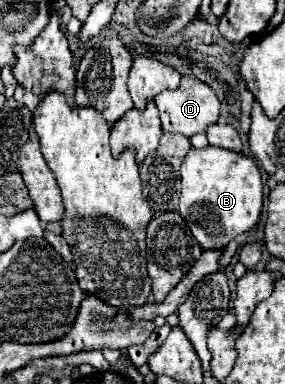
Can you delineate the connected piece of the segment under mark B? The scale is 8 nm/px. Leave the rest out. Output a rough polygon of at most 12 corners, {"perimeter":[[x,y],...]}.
{"perimeter":[[191,148],[179,214],[203,250],[253,228],[253,158]]}

